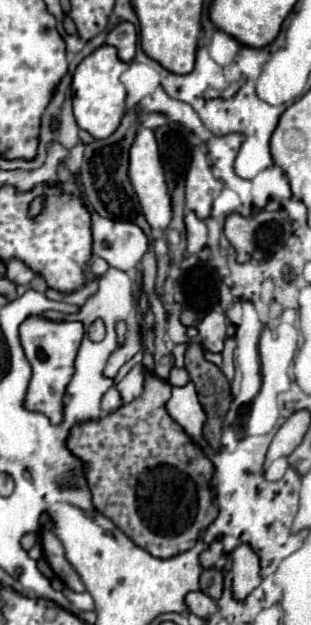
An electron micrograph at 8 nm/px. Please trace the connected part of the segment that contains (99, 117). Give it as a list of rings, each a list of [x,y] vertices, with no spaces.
[[[101,46],[91,52],[73,74],[73,112],[79,128],[87,130],[93,138],[103,140],[115,132],[123,114],[125,114],[125,96],[127,90],[121,84],[119,76],[127,70],[129,64],[117,58],[117,50],[113,46]]]

